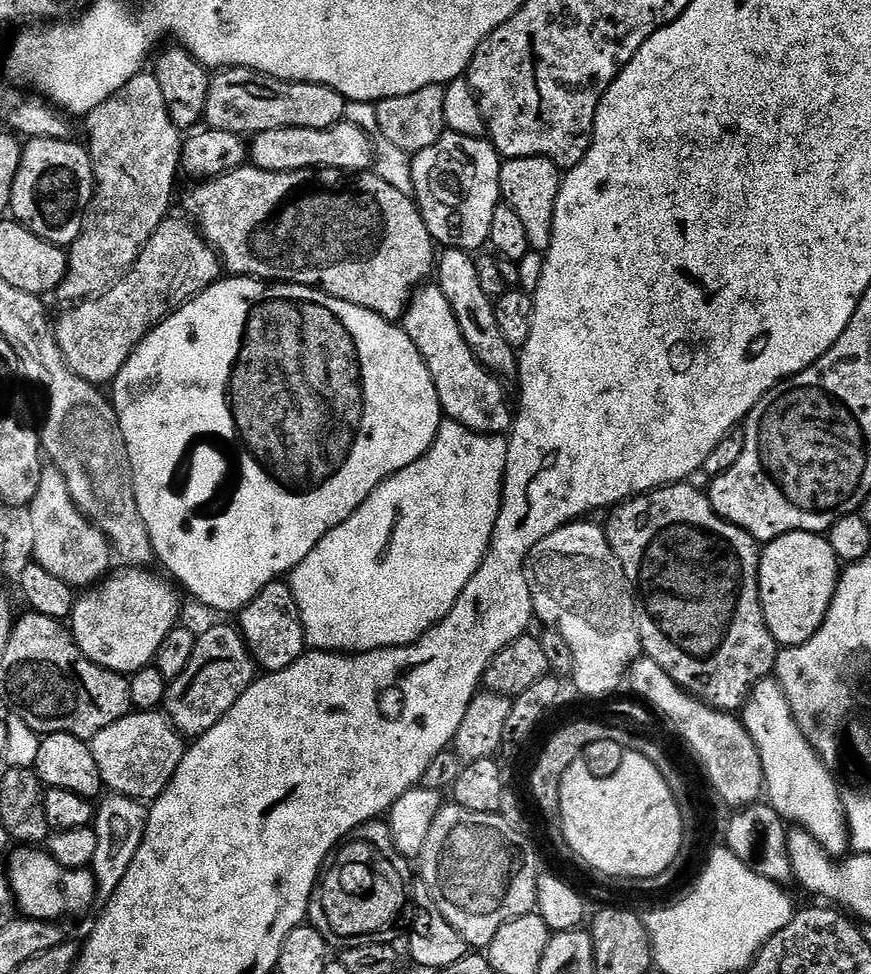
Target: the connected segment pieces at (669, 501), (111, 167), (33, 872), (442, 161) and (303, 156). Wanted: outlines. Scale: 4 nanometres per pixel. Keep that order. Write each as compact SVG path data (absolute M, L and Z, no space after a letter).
M681 482L678 484L666 484L663 488L656 488L652 492L646 492L643 496L634 496L623 504L615 505L607 513L608 524L606 531L608 541L618 558L622 562L622 570L626 574L628 583L632 585L638 597L638 611L636 621L640 631L640 646L643 655L649 656L678 686L682 686L691 696L697 696L699 700L705 700L712 708L720 708L724 712L733 714L739 713L743 708L745 700L751 694L752 688L760 680L771 677L776 671L776 657L778 645L770 634L769 627L766 626L764 615L762 614L760 602L760 554L761 545L746 530L734 526L729 520L724 520L714 510L714 506L708 501L707 491L698 489L692 482Z
M145 70L134 78L130 78L130 82L126 82L126 86L122 86L122 90L118 90L113 96L106 98L106 102L102 102L100 106L94 106L94 110L90 110L87 114L86 123L88 123L86 147L88 156L92 159L92 173L96 179L96 187L92 189L92 201L84 215L82 230L78 234L76 241L67 249L68 273L59 286L58 296L61 296L66 302L65 305L68 306L75 305L82 300L91 300L99 296L100 293L108 291L113 284L118 283L132 269L138 254L144 249L146 242L150 242L154 230L158 230L158 226L169 215L168 207L172 204L172 187L176 184L176 172L178 176L181 171L180 149L182 147L182 132L181 129L174 126L174 122L170 122L170 114L166 110L166 102L162 98L162 89L158 86L158 78L151 71Z
M20 846L16 849L16 853L13 851L7 857L6 873L15 907L20 907L27 919L60 922L65 919L63 916L80 916L91 904L97 903L96 880L88 868L62 866L46 850L36 846Z
M448 132L440 137L434 146L412 156L413 193L420 206L420 213L430 230L433 241L444 248L460 248L469 254L475 248L485 247L490 234L490 221L494 210L502 203L500 194L500 165L502 157L487 139L474 136L460 136Z
M345 122L326 130L275 128L255 133L250 144L253 165L269 174L300 172L303 168L337 168L339 172L363 172L373 167L373 137L358 125Z

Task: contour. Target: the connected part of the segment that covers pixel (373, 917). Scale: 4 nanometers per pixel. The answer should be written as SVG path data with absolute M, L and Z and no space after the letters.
M377 818L368 824L360 824L349 836L340 841L325 863L320 879L308 903L307 919L311 927L322 934L322 938L333 949L343 950L352 947L364 947L367 944L393 943L396 936L396 919L400 911L408 904L408 883L414 880L414 872L408 869L409 857L403 856L394 846L394 838L390 834L387 823Z

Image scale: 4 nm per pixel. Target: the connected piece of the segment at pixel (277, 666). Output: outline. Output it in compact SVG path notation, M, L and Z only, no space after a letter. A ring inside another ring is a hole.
M273 582L267 584L263 592L241 608L238 613L238 627L248 649L252 651L252 659L265 673L286 670L305 655L304 627L300 621L300 611L292 597L292 589L287 583Z

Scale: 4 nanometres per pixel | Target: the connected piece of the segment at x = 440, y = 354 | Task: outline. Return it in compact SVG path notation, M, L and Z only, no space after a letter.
M428 282L413 292L402 317L402 327L410 342L418 346L418 354L422 354L430 370L430 378L434 378L440 411L447 419L484 436L499 436L511 429L514 408L504 397L501 377L489 372L476 359L470 346L466 346L458 318L454 310L450 310L450 302L446 302L446 294L442 294L439 284Z

